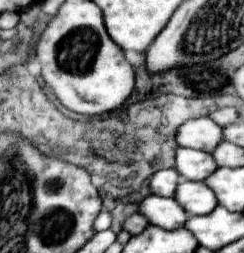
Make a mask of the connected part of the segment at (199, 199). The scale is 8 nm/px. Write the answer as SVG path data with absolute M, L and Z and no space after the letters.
M180 182L174 194L174 200L188 212L194 214L208 214L216 208L216 196L204 182Z

